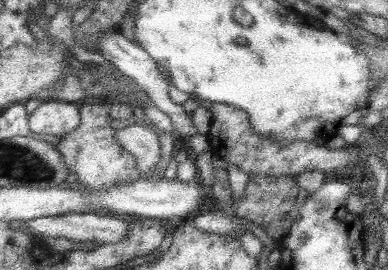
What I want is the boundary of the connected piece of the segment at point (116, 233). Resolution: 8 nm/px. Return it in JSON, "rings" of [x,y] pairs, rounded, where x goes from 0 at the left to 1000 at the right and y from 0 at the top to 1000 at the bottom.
{"rings":[[[175,789],[160,800],[98,804],[98,811],[57,822],[64,822],[82,870],[95,878],[165,878],[183,896],[232,893],[245,911],[299,900],[322,885],[338,856],[338,833],[325,815],[296,811],[281,796],[253,800],[253,789]]]}

